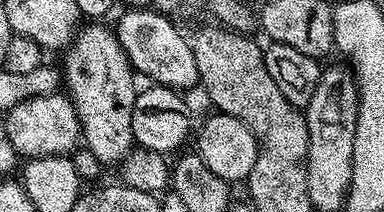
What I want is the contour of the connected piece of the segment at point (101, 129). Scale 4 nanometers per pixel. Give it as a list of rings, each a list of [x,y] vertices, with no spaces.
[[[87,22],[74,33],[63,56],[61,80],[66,95],[79,119],[82,143],[103,166],[122,161],[135,144],[133,138],[133,102],[137,95],[137,73],[125,54],[118,35],[103,22]]]

